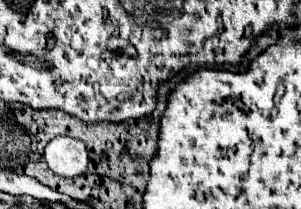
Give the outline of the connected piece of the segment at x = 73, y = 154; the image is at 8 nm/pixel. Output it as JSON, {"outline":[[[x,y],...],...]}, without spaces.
{"outline":[[[55,137],[53,141],[45,147],[45,161],[51,171],[59,177],[77,177],[85,173],[85,143],[73,141],[71,137]]]}

